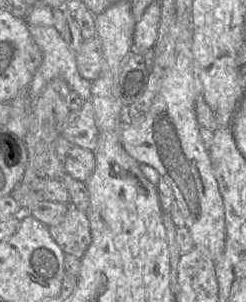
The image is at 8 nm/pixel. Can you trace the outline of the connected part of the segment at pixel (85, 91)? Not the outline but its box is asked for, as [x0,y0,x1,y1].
[26,25,92,101]

